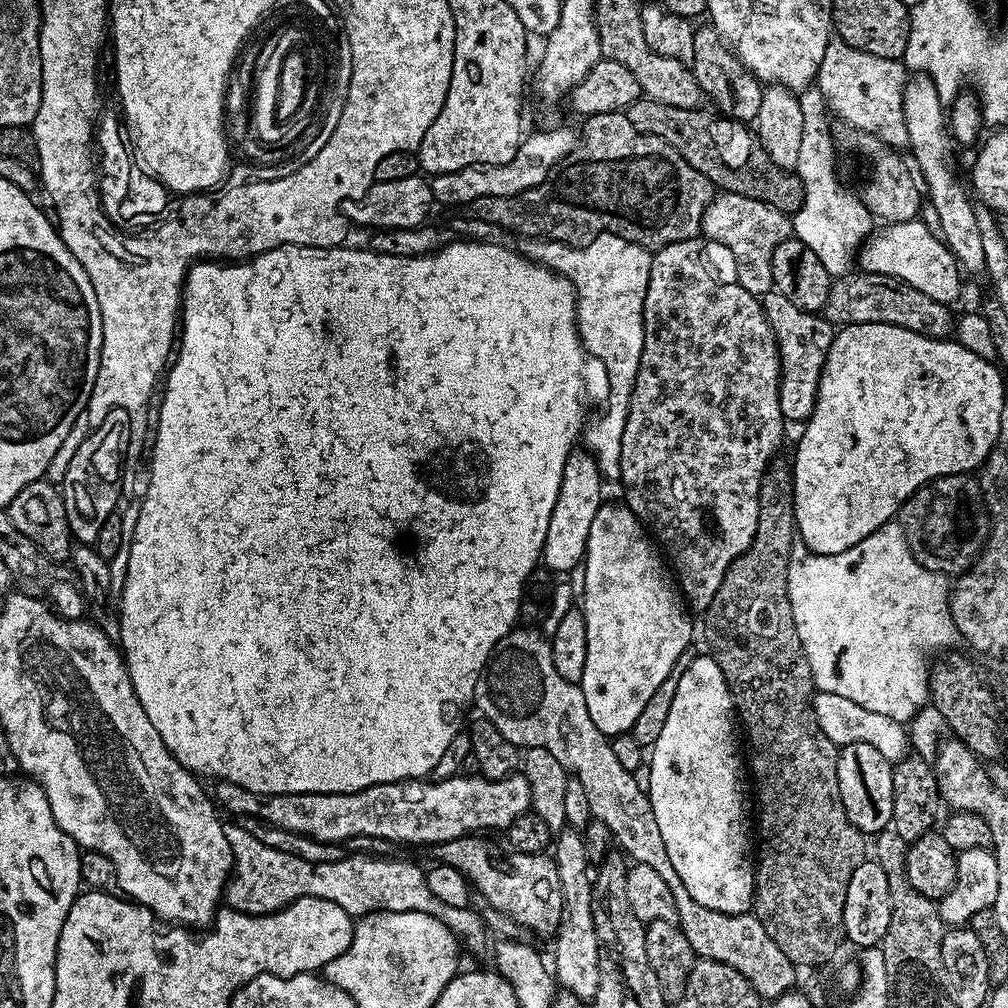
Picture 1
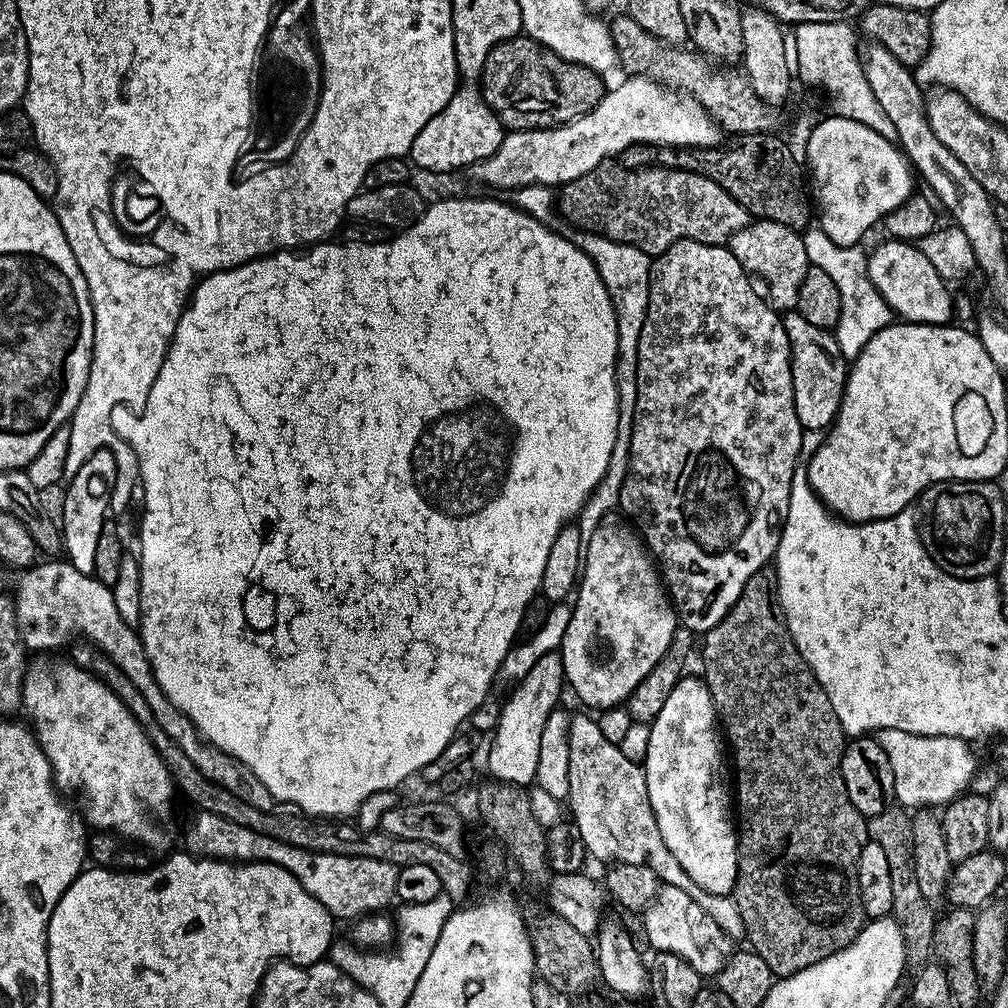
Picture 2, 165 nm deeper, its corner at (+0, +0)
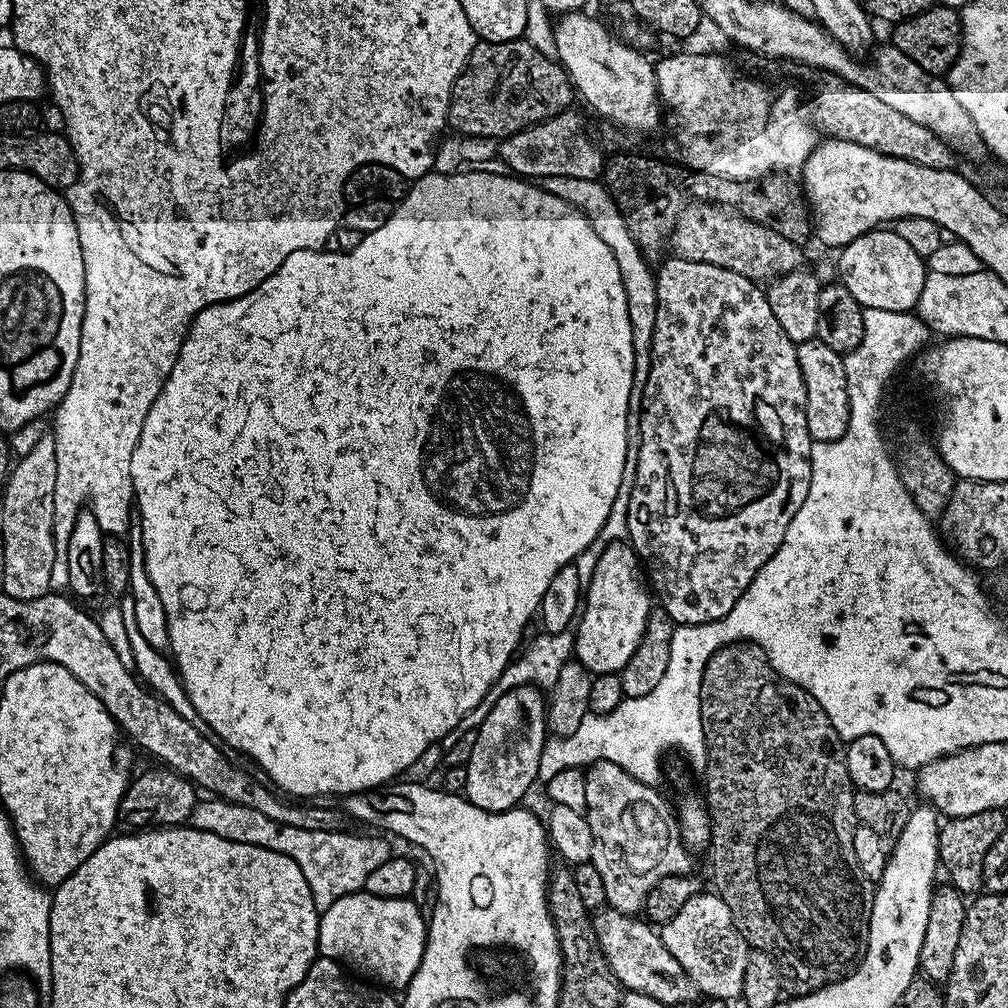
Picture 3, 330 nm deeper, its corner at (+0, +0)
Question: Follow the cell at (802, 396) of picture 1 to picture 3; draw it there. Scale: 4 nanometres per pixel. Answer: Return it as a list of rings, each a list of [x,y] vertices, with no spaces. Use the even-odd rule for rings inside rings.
[[[818,339],[796,344],[798,366],[806,386],[806,426],[815,442],[834,442],[846,434],[850,422],[850,398],[844,369],[844,357],[830,350],[826,342]]]

